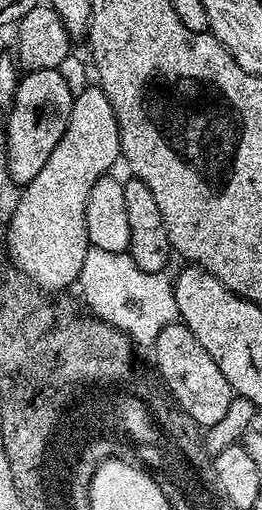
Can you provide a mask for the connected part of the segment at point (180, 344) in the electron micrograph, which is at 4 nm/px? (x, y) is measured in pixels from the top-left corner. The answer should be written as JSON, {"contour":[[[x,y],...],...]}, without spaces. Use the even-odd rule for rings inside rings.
{"contour":[[[181,321],[164,325],[164,329],[160,329],[160,337],[156,337],[152,354],[154,354],[154,363],[158,366],[158,375],[162,378],[161,386],[168,392],[170,399],[179,410],[203,429],[212,428],[220,421],[224,421],[224,413],[228,413],[228,405],[232,405],[232,401],[236,398],[234,390],[228,385],[228,377],[220,373],[220,365],[216,365],[212,357],[208,357],[208,349],[204,349],[204,345],[196,341],[192,329],[188,329]]]}

